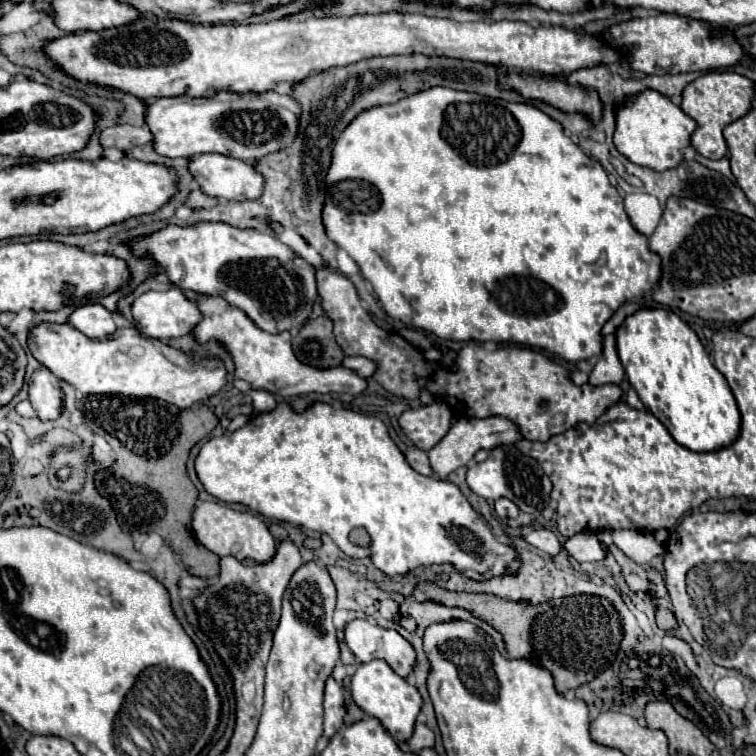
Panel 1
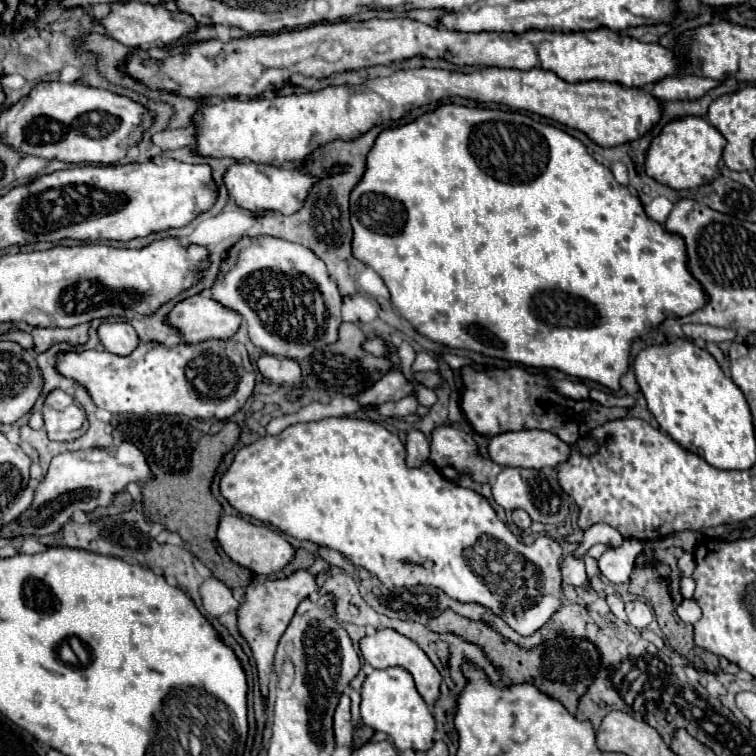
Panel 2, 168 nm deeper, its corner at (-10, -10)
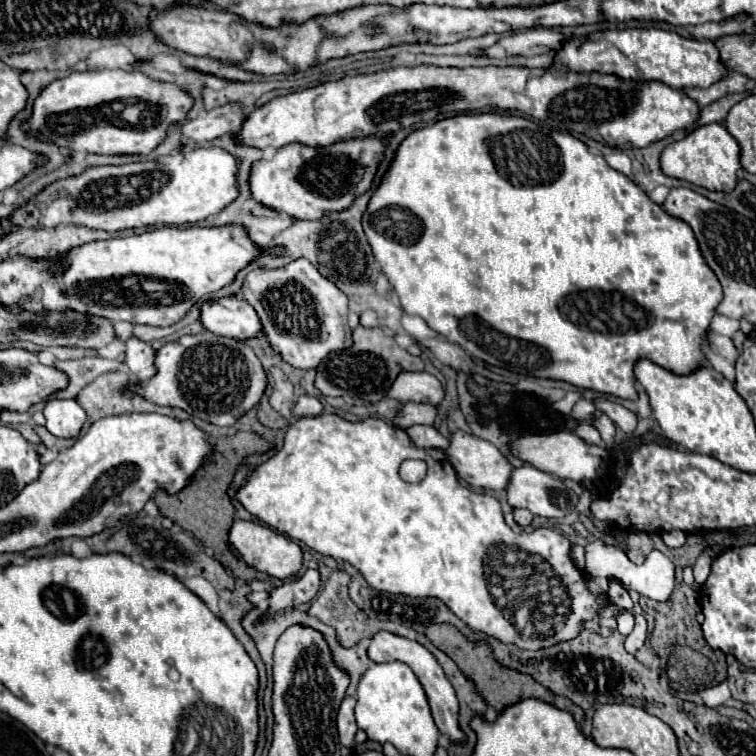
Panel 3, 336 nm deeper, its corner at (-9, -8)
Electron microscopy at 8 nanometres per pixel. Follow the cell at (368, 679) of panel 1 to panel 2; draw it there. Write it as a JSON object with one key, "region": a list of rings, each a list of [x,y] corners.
{"region":[[[388,667],[388,669],[374,669],[364,685],[362,685],[362,703],[360,703],[360,715],[364,725],[386,733],[394,745],[404,751],[404,749],[414,749],[414,751],[428,751],[434,743],[434,717],[424,703],[424,699],[418,695],[412,675],[402,669],[402,667]]]}

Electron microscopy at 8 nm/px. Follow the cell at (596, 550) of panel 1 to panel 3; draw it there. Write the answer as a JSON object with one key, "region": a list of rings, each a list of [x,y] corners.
{"region":[[[595,539],[585,545],[585,571],[591,577],[619,579],[623,585],[631,587],[639,595],[655,599],[655,601],[667,601],[669,595],[673,593],[673,587],[675,587],[675,567],[673,567],[671,559],[667,555],[663,555],[661,551],[651,551],[641,565],[635,565],[629,561],[629,557],[625,555],[623,549],[609,545],[601,539]]]}

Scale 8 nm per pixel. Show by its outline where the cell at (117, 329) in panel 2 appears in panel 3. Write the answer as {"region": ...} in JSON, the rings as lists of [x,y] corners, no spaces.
{"region":[[[137,337],[127,339],[125,365],[131,369],[133,377],[139,381],[149,381],[155,375],[155,351],[151,345],[143,343]]]}

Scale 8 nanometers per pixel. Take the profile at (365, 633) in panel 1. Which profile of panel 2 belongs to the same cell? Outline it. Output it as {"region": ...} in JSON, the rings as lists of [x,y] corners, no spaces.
{"region":[[[382,629],[382,631],[376,631],[376,633],[366,635],[364,639],[360,639],[360,651],[362,651],[366,663],[370,663],[374,669],[386,669],[386,667],[394,667],[394,665],[406,669],[414,677],[416,689],[422,695],[422,699],[430,707],[434,705],[434,701],[438,699],[438,689],[440,689],[442,677],[440,677],[438,669],[432,665],[432,661],[426,657],[426,653],[414,641],[396,633],[394,629]]]}

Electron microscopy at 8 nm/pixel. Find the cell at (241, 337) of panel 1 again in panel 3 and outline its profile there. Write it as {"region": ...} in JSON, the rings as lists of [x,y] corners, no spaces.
{"region":[[[399,373],[393,387],[389,389],[389,397],[399,399],[403,403],[417,401],[417,403],[431,403],[437,405],[445,397],[445,389],[441,381],[431,373]]]}

